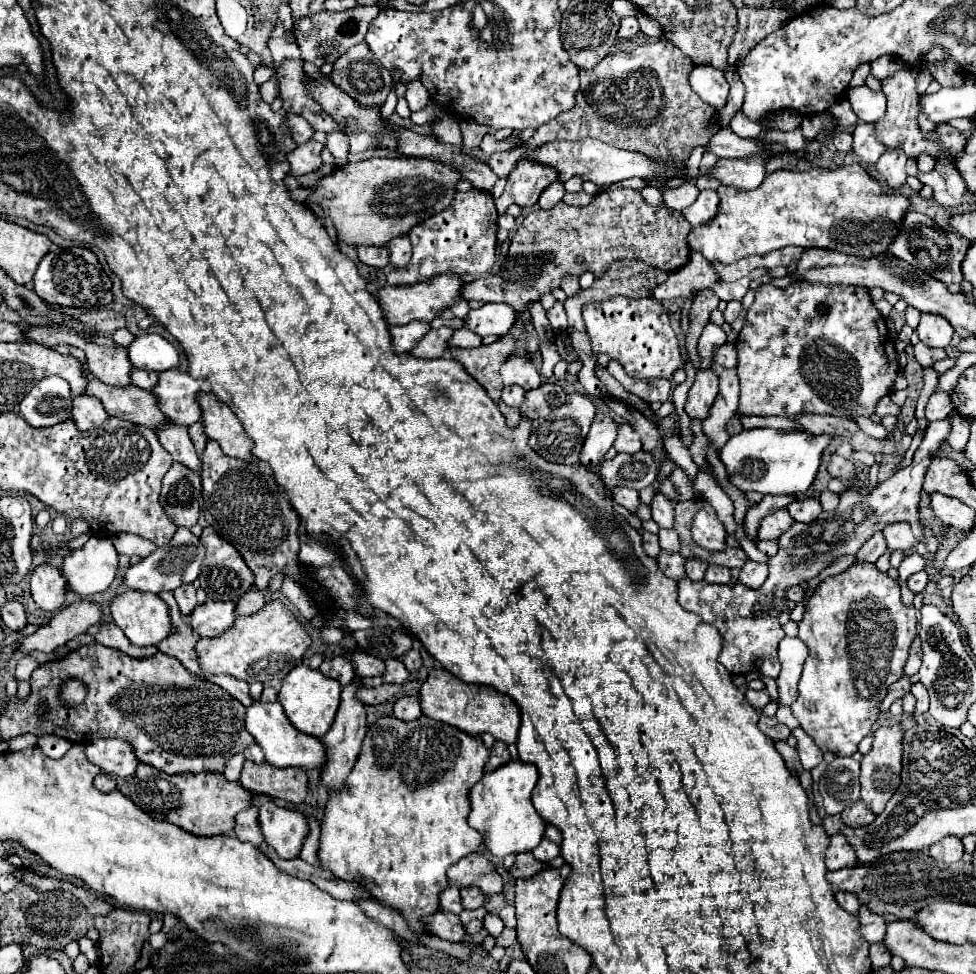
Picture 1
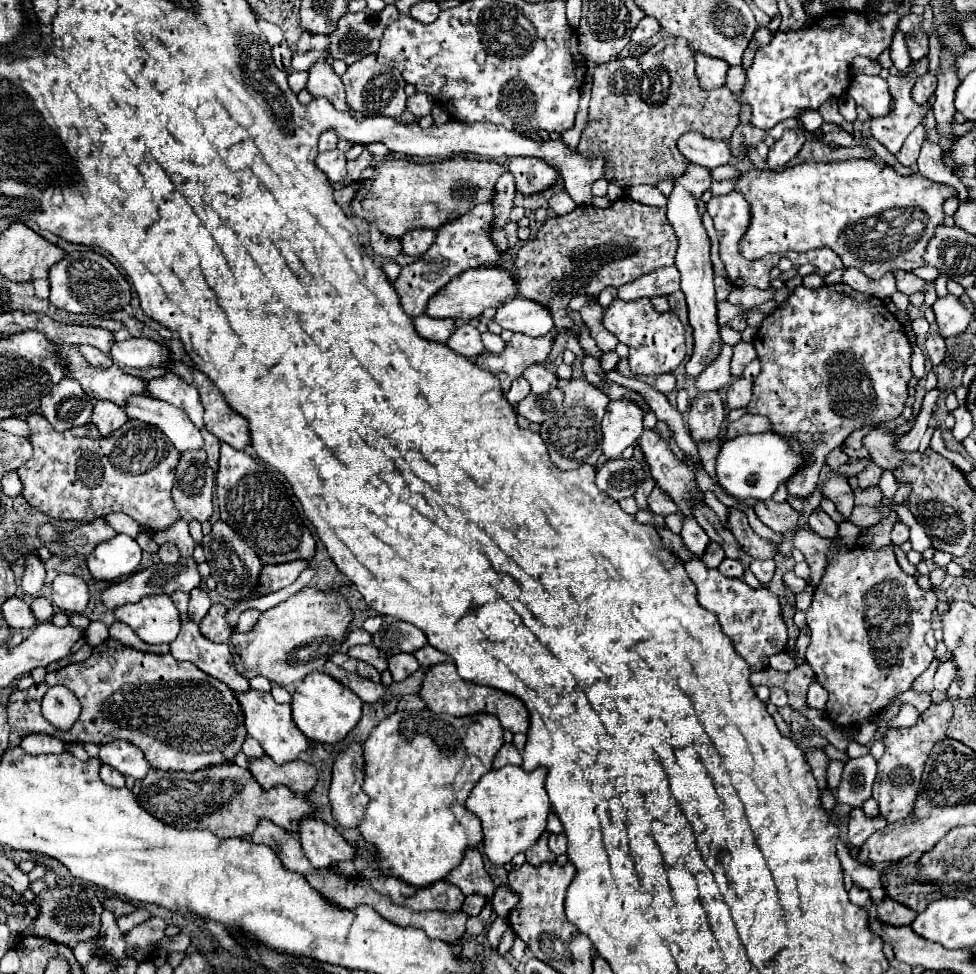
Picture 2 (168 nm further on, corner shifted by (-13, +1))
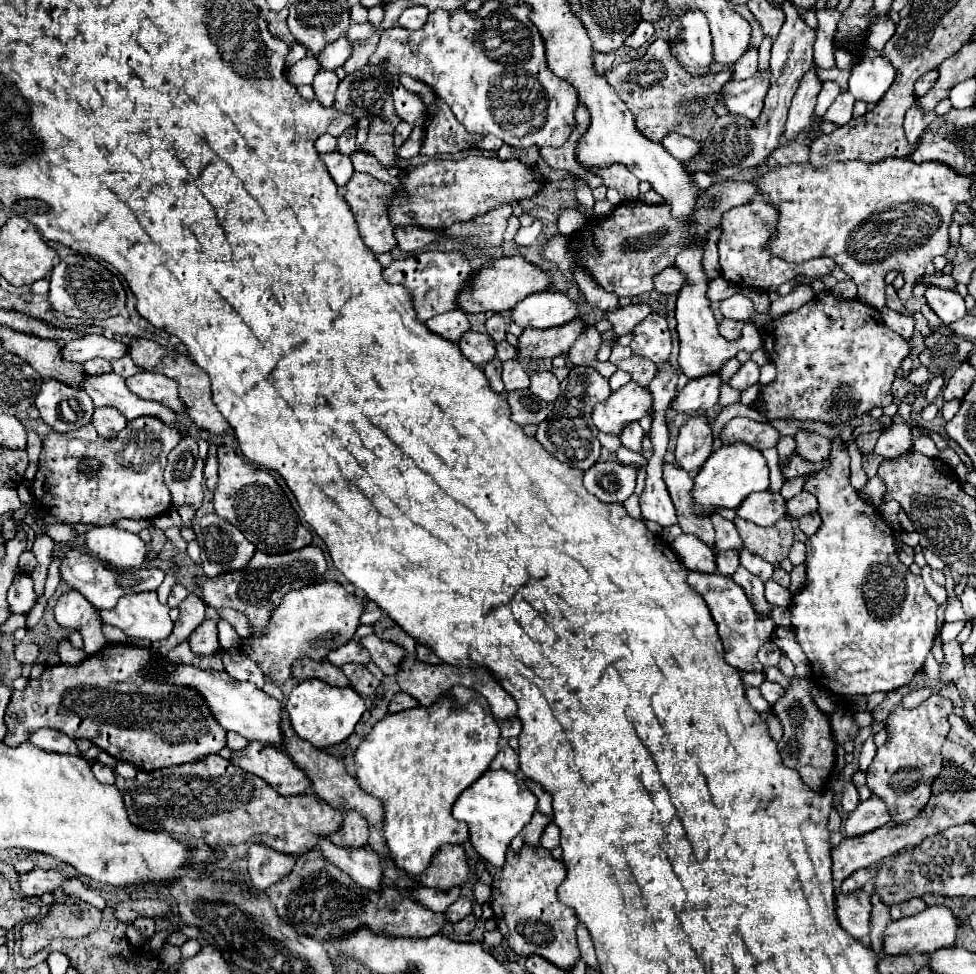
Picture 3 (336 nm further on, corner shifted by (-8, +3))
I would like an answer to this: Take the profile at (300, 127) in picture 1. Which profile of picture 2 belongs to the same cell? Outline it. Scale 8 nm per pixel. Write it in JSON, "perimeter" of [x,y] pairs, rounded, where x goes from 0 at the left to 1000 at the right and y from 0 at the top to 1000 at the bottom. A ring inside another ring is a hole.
{"perimeter":[[[336,133],[336,136],[332,136],[332,138],[328,140],[328,148],[326,148],[326,152],[328,152],[328,156],[332,156],[332,154],[342,154],[342,152],[344,152],[344,146],[346,146],[344,136]]]}

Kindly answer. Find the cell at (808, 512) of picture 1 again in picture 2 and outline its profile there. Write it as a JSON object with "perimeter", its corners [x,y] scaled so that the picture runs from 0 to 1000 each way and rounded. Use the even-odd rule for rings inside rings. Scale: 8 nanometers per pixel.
{"perimeter":[[[836,522],[836,524],[830,528],[828,538],[830,538],[830,542],[832,542],[838,550],[842,550],[842,552],[852,552],[852,550],[857,550],[857,546],[859,546],[857,536],[855,536],[842,522]]]}

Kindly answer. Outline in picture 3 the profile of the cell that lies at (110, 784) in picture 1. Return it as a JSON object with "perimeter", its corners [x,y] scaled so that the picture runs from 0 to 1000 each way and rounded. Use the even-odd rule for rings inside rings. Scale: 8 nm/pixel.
{"perimeter":[[[97,780],[97,782],[95,782],[95,795],[97,795],[97,799],[99,799],[101,803],[106,803],[106,805],[118,805],[116,789],[112,789],[112,786],[103,784],[101,780]]]}

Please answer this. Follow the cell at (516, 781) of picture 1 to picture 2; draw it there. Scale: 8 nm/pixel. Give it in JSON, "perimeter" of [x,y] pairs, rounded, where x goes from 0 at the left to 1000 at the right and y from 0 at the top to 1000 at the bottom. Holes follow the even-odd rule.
{"perimeter":[[[516,786],[496,795],[484,809],[477,828],[494,844],[496,875],[504,887],[518,889],[531,875],[539,875],[559,854],[559,840],[564,836],[564,823],[557,811],[559,795],[559,789],[539,793],[535,786]]]}

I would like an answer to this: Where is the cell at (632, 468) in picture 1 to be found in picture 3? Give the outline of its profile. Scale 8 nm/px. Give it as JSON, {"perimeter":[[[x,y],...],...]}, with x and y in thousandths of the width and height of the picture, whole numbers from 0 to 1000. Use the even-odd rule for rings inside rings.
{"perimeter":[[[612,474],[599,485],[599,501],[618,515],[640,515],[651,503],[649,478],[634,474]]]}

